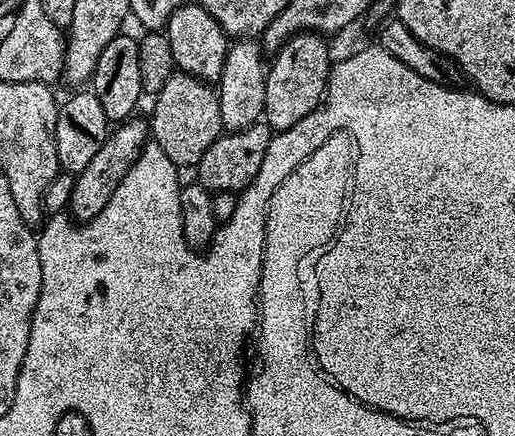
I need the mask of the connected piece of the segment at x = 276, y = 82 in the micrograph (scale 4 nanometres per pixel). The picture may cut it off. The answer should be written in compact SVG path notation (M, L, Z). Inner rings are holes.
M303 31L290 37L284 47L273 54L266 71L264 87L264 120L271 130L287 129L300 123L300 119L311 113L326 96L326 80L330 78L332 64L326 41L325 36Z

